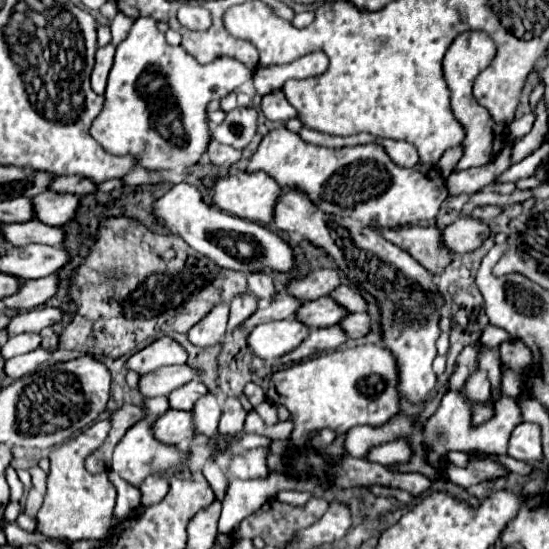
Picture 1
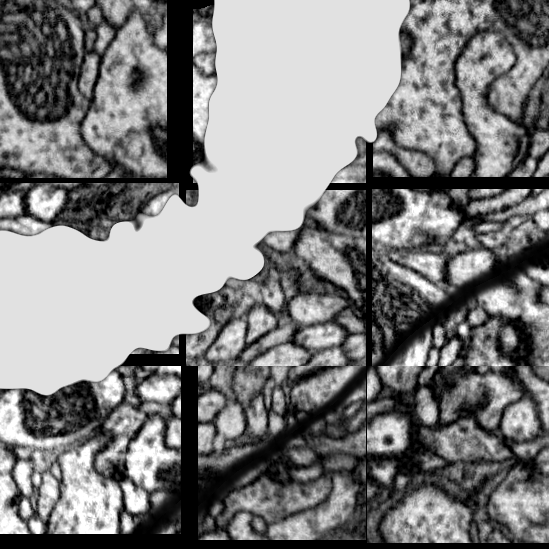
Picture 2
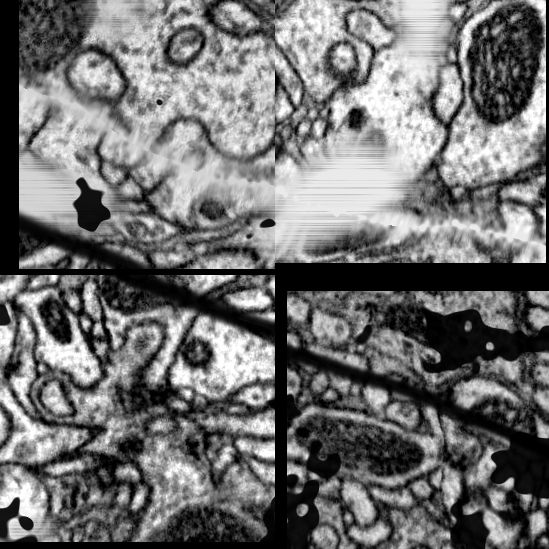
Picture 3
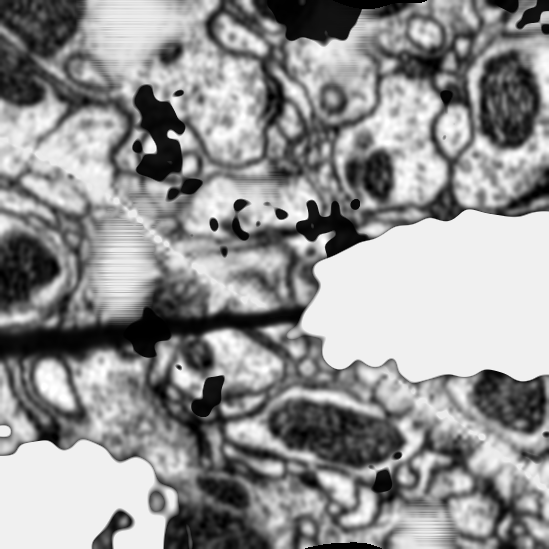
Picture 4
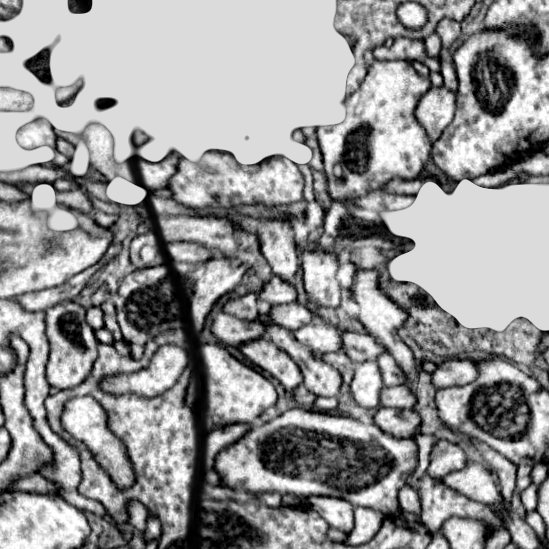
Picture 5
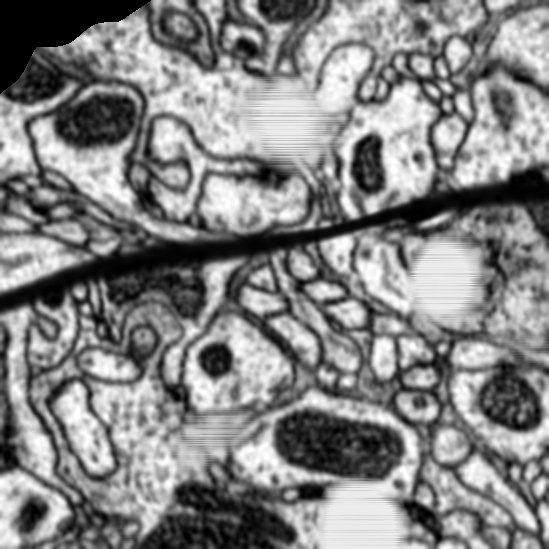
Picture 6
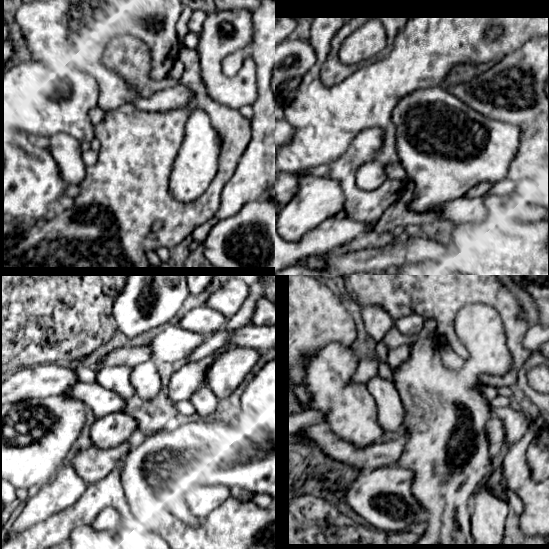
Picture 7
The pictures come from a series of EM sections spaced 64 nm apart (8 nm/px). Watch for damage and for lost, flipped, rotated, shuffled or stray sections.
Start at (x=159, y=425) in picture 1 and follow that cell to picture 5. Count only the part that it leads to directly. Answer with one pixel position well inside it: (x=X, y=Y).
(x=398, y=423)

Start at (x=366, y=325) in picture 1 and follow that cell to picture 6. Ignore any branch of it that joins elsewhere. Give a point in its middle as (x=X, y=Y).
(x=258, y=303)

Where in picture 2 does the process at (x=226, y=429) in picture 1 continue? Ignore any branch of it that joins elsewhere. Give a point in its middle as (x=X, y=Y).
(x=258, y=418)

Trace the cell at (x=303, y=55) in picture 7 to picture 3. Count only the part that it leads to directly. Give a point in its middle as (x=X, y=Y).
(x=233, y=16)

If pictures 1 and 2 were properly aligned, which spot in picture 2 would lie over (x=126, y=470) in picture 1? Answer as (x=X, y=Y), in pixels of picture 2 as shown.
(x=140, y=478)

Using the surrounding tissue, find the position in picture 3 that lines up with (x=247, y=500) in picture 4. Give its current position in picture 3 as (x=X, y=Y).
(x=256, y=492)

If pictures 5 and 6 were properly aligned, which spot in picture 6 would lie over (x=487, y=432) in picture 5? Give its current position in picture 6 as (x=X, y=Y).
(x=494, y=418)

